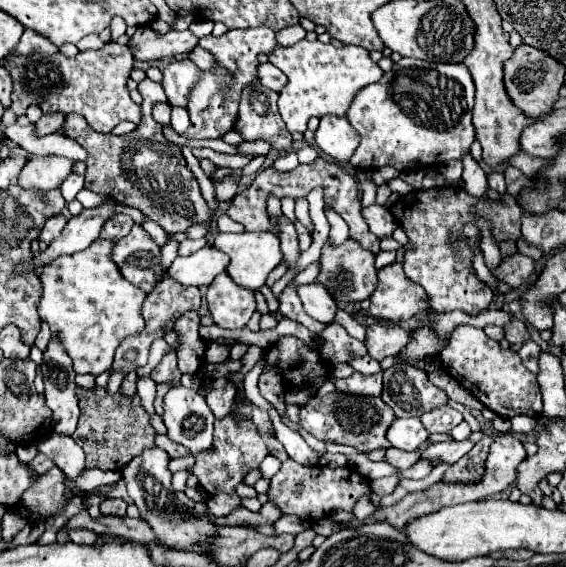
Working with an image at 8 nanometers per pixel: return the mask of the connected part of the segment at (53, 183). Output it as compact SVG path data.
M30 156L20 172L20 186L34 190L54 190L72 170L72 160L62 156Z

